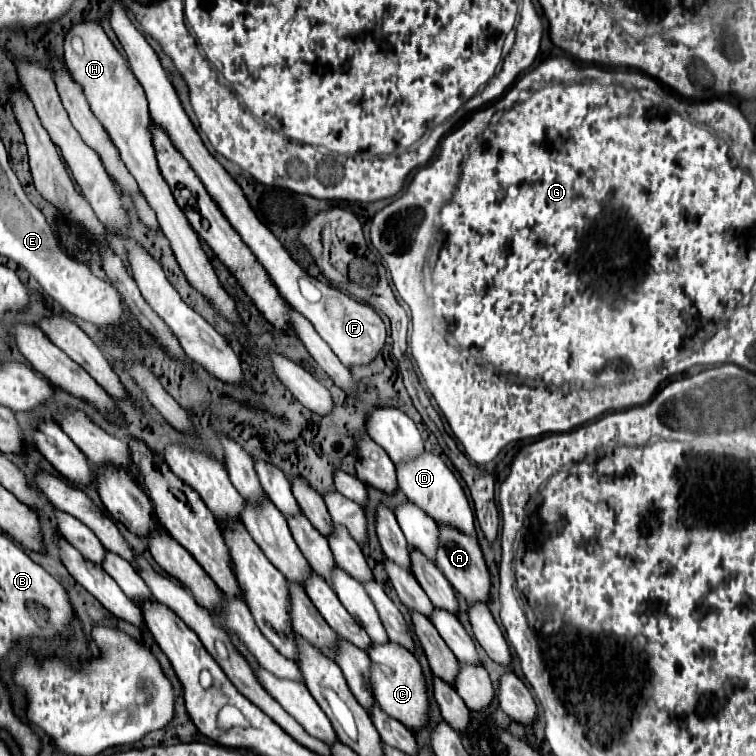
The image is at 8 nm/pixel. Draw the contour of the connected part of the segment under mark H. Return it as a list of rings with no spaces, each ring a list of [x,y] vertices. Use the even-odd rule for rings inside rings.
[[[83,22],[83,24],[75,24],[67,32],[67,36],[65,36],[65,66],[69,68],[73,80],[83,88],[83,94],[89,102],[89,108],[93,110],[93,116],[101,122],[101,126],[105,128],[105,132],[117,146],[121,160],[125,162],[125,166],[129,168],[129,172],[133,174],[137,184],[141,186],[141,192],[145,194],[149,206],[157,212],[161,230],[169,238],[173,254],[175,254],[181,270],[185,272],[187,280],[199,292],[205,294],[205,298],[211,302],[213,308],[217,308],[217,312],[221,316],[225,316],[227,320],[237,324],[239,316],[235,310],[235,302],[221,288],[221,284],[215,276],[215,270],[199,244],[199,236],[189,226],[183,210],[173,200],[173,194],[171,194],[167,182],[161,178],[157,158],[155,158],[153,140],[151,140],[151,118],[149,118],[149,110],[147,110],[147,102],[145,102],[145,92],[141,90],[141,84],[137,82],[135,74],[131,74],[131,66],[127,64],[127,60],[119,54],[119,50],[113,46],[113,42],[103,32],[101,24]]]

